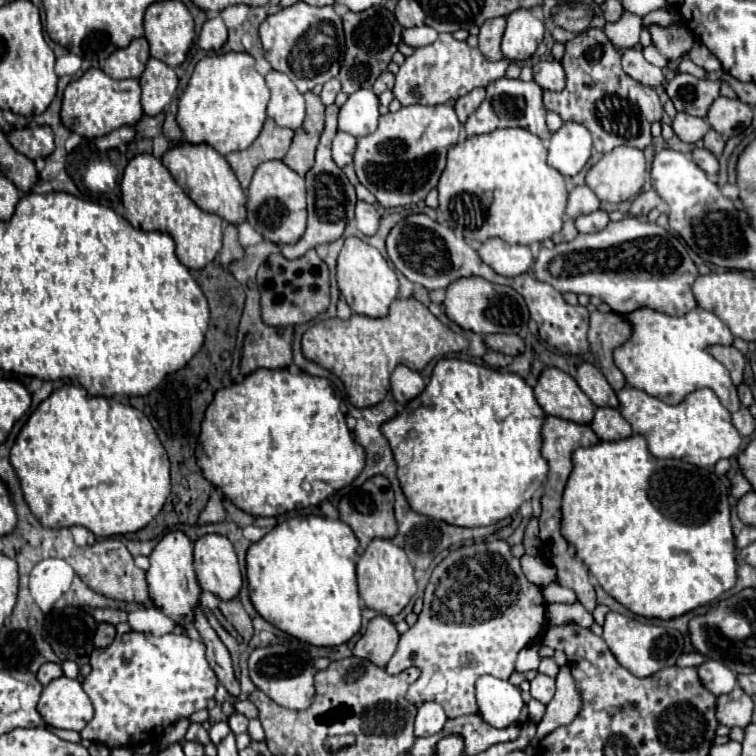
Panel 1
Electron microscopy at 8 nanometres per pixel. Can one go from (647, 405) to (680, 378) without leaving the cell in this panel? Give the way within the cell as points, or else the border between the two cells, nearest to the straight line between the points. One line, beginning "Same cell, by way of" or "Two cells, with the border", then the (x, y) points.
Two cells, with the border (625, 384), (643, 390), (643, 392), (647, 392), (647, 394), (672, 405), (678, 404), (687, 394), (699, 388), (710, 388), (726, 408)

